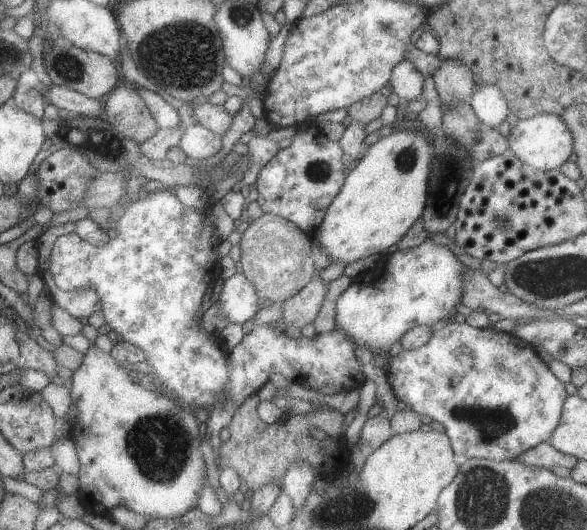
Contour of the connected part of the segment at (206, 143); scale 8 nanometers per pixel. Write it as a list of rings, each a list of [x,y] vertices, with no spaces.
[[[200,124],[186,125],[178,147],[184,151],[188,159],[207,159],[219,152],[220,136]]]

